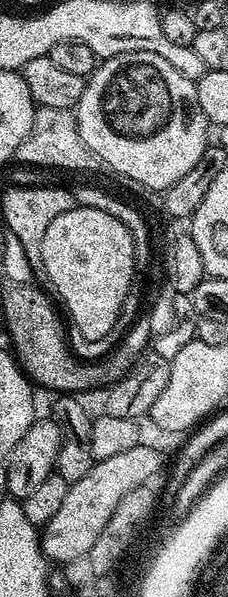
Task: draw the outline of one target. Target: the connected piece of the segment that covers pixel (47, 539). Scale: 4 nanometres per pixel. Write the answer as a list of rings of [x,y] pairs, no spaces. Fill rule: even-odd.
[[[146,443],[131,447],[131,451],[119,451],[119,455],[111,455],[111,459],[94,461],[91,471],[87,471],[83,479],[70,484],[58,513],[40,530],[41,552],[50,562],[80,562],[88,558],[89,552],[100,539],[100,533],[123,497],[140,485],[152,482],[152,477],[157,472],[160,474],[162,469],[160,451],[152,449]]]

